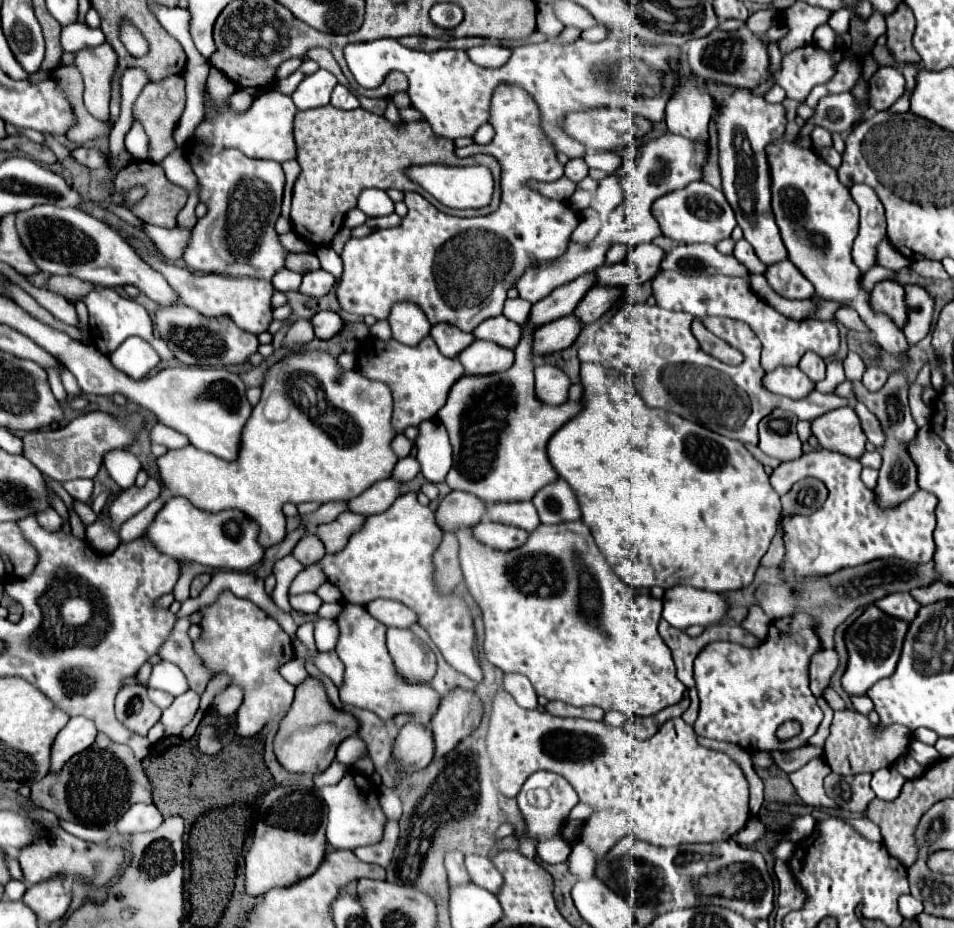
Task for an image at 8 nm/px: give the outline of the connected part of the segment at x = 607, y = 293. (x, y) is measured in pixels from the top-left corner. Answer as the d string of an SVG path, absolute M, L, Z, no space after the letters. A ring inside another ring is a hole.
M593 287L579 301L579 305L575 307L573 315L581 321L581 325L589 325L589 323L597 321L613 305L613 301L617 297L619 297L619 289L613 289L613 287Z

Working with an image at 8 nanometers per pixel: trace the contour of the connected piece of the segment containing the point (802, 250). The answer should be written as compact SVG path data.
M795 141L771 143L767 147L767 161L771 173L771 205L789 261L815 285L817 297L843 301L847 307L853 307L869 325L871 337L907 367L909 345L903 331L897 329L889 317L873 313L867 303L869 293L859 289L861 271L851 261L851 245L859 229L859 209L849 189L841 185L837 171L827 165L819 153L809 147L799 147Z

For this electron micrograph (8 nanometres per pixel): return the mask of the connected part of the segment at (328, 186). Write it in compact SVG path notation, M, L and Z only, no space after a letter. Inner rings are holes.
M325 105L309 111L299 111L295 117L295 143L301 175L293 187L291 221L299 237L305 237L315 245L331 243L335 233L343 227L345 213L355 207L363 189L375 187L417 191L437 207L437 199L423 191L421 185L411 181L405 175L405 169L425 163L463 167L463 159L455 155L453 141L437 137L427 121L393 127L383 117L373 115L361 107L353 111L339 111L331 105Z

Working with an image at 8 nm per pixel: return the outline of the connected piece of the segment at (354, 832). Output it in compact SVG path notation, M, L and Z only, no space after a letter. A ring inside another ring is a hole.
M349 771L337 785L323 787L321 797L325 799L329 807L329 823L327 823L327 841L335 849L355 849L361 845L371 845L381 841L383 825L387 817L383 815L379 801L377 801L377 789L369 783L367 777Z

